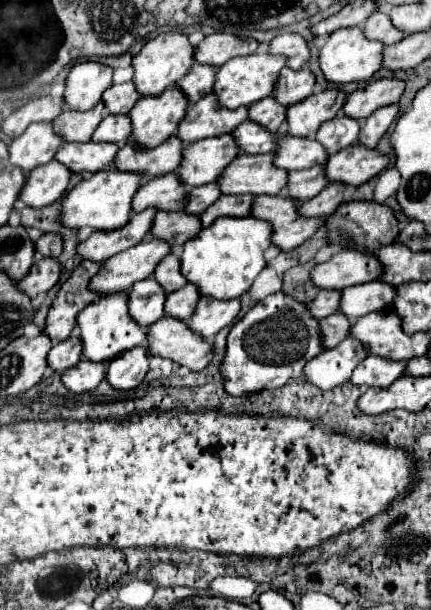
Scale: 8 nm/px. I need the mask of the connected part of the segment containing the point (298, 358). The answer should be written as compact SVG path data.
M283 292L269 294L257 302L227 336L227 356L221 364L225 390L233 396L243 396L283 388L291 378L301 378L305 364L321 352L321 326L309 312L309 304Z

